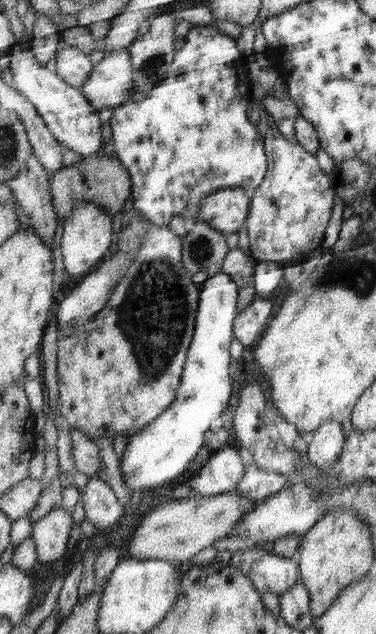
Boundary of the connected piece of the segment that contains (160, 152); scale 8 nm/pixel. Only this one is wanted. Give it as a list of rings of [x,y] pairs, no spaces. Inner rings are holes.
[[[195,25],[180,42],[174,64],[172,64],[172,68],[170,68],[168,72],[166,80],[163,80],[157,87],[154,87],[150,93],[138,93],[138,95],[133,95],[127,103],[115,108],[114,116],[111,120],[114,142],[110,147],[110,151],[122,161],[122,164],[126,165],[126,168],[130,171],[133,184],[133,206],[136,215],[142,214],[142,216],[146,216],[152,224],[158,226],[170,224],[170,220],[172,220],[174,216],[181,216],[197,222],[198,212],[202,210],[200,204],[202,204],[202,200],[206,199],[206,196],[210,196],[216,191],[234,187],[246,188],[250,192],[255,192],[264,182],[269,171],[269,156],[265,149],[265,138],[258,132],[256,124],[252,124],[250,118],[248,118],[248,106],[250,106],[250,102],[254,102],[251,88],[252,81],[247,76],[248,71],[246,69],[246,62],[249,61],[249,58],[250,57],[242,54],[242,44],[238,44],[238,40],[235,39],[234,36],[228,36],[226,32],[207,25]]]

